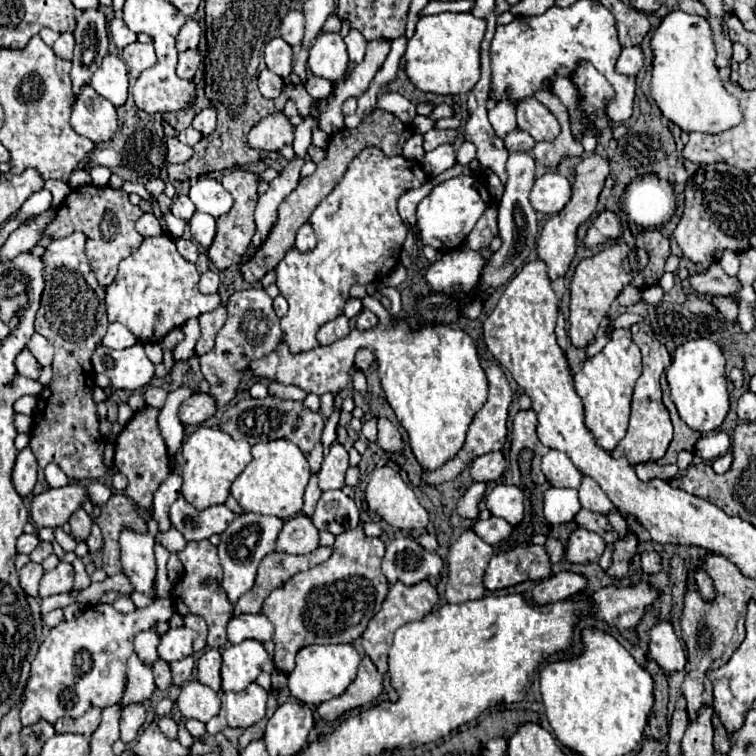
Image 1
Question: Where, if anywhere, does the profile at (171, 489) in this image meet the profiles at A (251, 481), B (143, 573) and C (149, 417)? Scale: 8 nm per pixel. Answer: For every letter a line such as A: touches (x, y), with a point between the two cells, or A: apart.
A: apart
B: touches (157, 521)
C: touches (156, 489)

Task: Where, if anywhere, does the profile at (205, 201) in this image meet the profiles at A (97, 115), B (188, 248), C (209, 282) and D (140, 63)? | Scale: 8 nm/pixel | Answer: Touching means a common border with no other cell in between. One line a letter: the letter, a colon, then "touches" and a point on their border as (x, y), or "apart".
A: apart
B: apart
C: apart
D: apart

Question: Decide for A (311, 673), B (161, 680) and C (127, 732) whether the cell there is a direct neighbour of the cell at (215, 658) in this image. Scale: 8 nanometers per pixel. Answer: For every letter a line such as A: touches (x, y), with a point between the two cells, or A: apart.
A: apart
B: apart
C: apart

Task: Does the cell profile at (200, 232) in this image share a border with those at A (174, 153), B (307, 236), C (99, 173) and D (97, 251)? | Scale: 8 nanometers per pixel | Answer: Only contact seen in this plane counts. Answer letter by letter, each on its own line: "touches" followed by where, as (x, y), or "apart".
A: apart
B: apart
C: apart
D: apart

